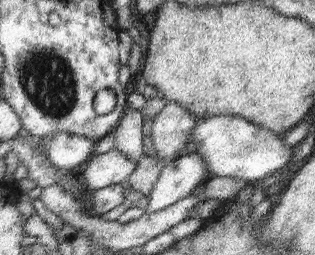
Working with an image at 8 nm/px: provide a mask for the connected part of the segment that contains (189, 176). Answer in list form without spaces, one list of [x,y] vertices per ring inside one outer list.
[[[199,154],[168,159],[155,186],[150,190],[149,203],[145,212],[159,212],[167,206],[173,206],[178,200],[192,194],[193,190],[211,177],[203,158]]]

